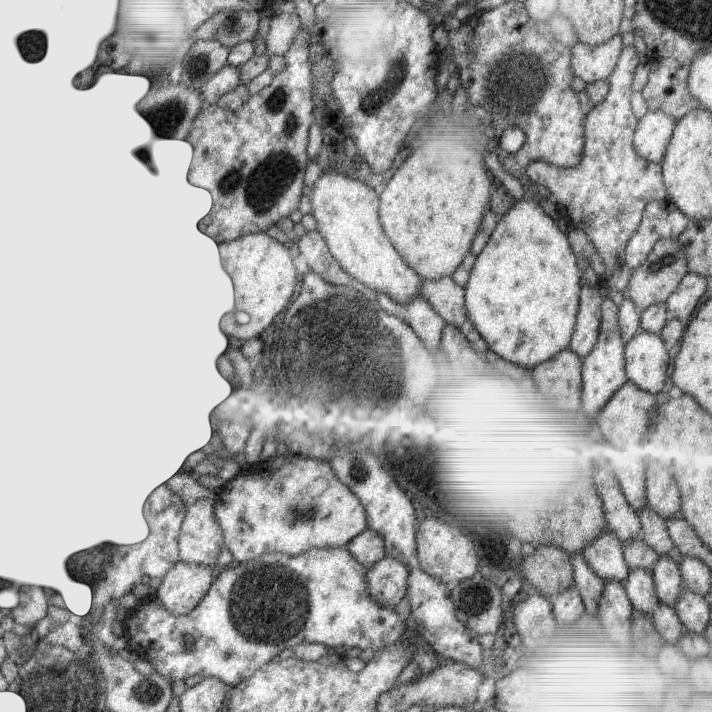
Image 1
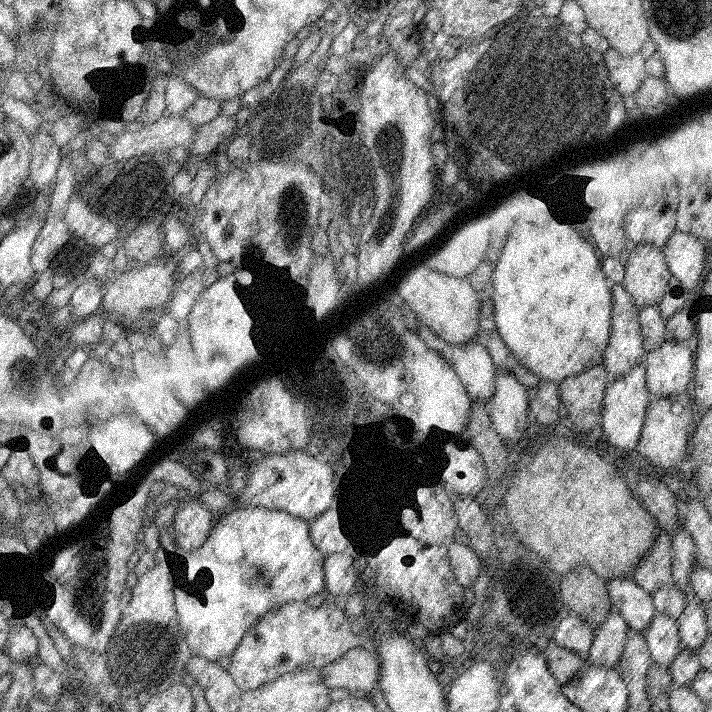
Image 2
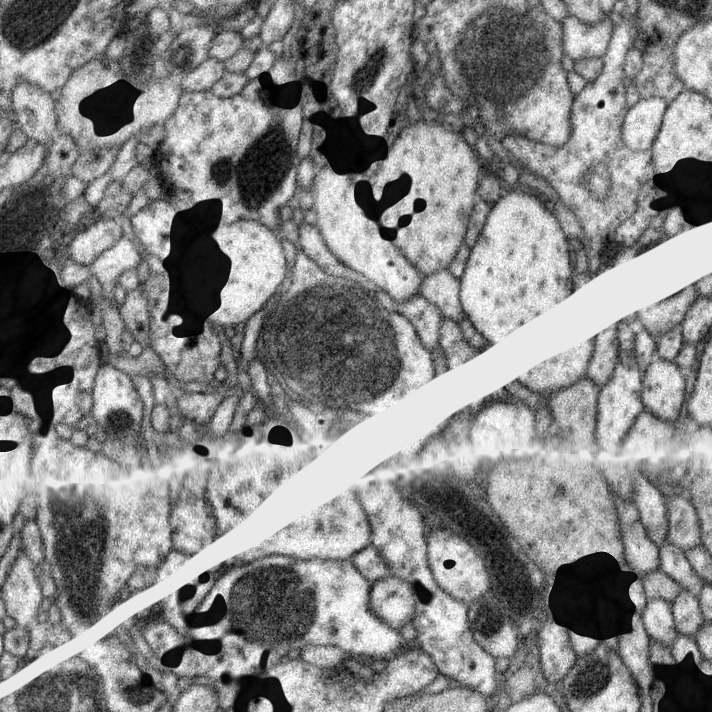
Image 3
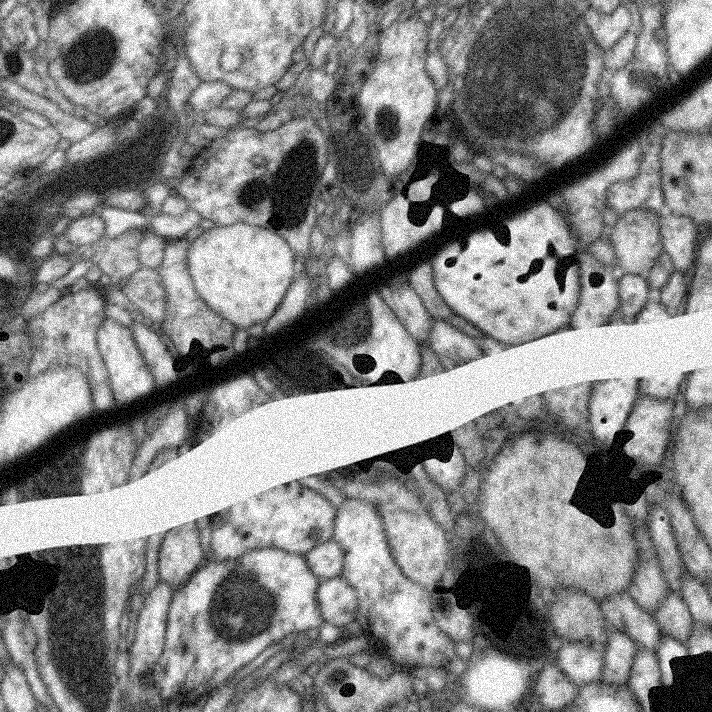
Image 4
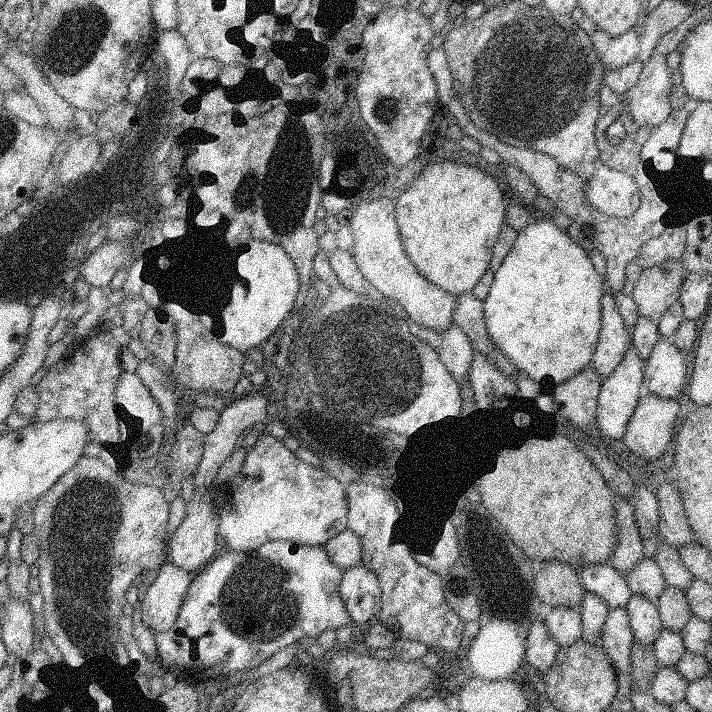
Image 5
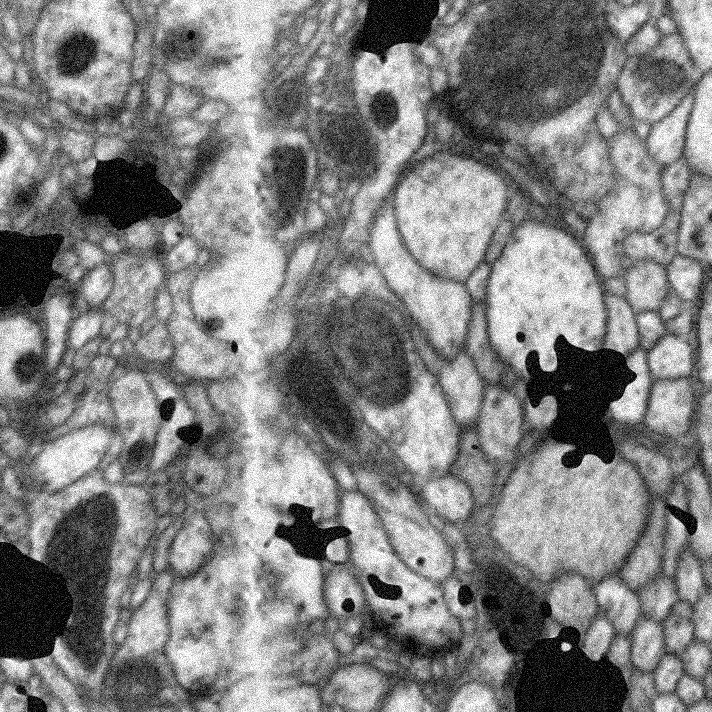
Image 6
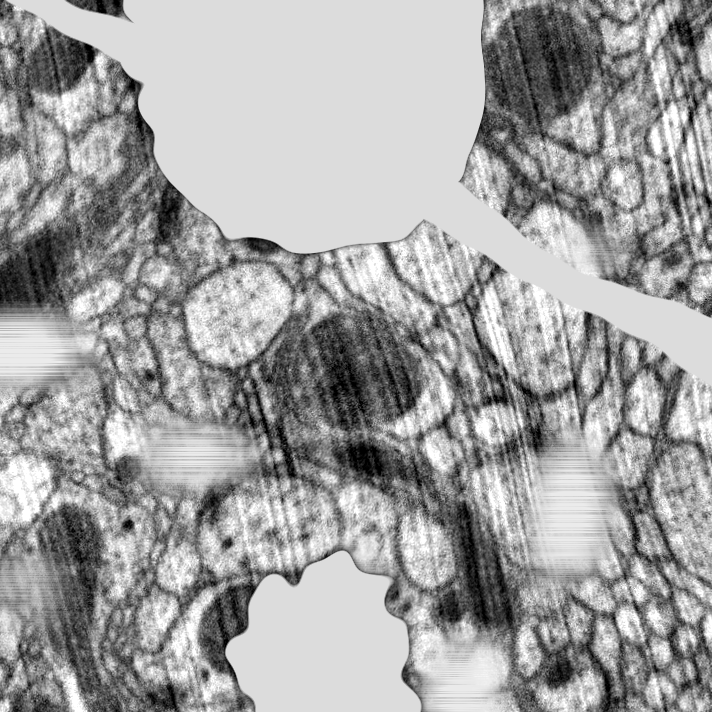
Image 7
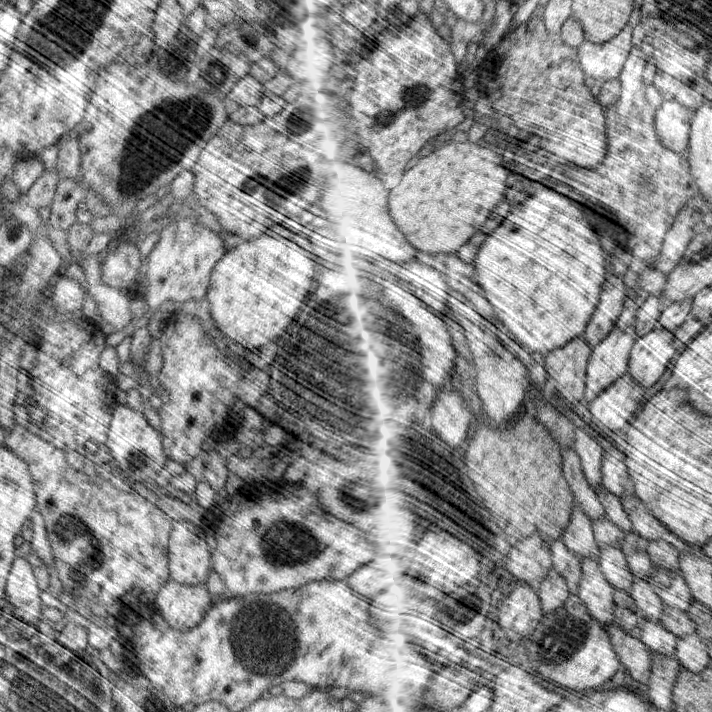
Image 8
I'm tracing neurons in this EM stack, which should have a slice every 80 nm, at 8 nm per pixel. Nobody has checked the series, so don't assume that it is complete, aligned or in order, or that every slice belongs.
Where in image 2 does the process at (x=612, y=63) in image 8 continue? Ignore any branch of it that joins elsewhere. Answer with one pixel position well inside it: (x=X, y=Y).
(x=625, y=73)

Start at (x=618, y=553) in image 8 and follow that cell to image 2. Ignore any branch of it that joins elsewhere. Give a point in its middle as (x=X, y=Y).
(x=662, y=639)

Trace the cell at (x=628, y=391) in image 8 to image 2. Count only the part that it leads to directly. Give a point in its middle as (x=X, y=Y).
(x=663, y=440)

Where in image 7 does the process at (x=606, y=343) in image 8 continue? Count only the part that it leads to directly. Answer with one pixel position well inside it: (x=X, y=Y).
(x=602, y=416)

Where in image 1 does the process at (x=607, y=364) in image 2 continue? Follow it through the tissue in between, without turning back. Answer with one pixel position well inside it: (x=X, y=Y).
(x=586, y=332)

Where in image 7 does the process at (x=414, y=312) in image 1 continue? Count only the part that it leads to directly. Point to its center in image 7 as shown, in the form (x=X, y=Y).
(x=443, y=346)

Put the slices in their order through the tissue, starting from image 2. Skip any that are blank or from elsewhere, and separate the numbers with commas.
2, 6, 4, 5, 7, 3, 1, 8

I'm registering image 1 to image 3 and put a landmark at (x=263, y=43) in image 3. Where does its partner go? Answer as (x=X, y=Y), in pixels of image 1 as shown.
(x=271, y=57)

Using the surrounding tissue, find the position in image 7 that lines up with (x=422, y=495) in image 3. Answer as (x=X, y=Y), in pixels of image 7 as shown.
(x=398, y=482)

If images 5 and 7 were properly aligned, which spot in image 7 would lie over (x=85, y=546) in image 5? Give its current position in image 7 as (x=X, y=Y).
(x=73, y=568)

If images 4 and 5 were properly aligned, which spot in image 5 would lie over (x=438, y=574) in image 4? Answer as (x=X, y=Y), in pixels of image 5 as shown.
(x=449, y=558)

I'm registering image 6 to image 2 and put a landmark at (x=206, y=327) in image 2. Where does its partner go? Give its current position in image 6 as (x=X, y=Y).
(x=202, y=301)

